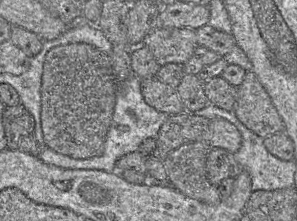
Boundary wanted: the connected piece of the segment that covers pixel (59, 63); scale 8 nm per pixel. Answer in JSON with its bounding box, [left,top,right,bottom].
[41,43,115,159]

